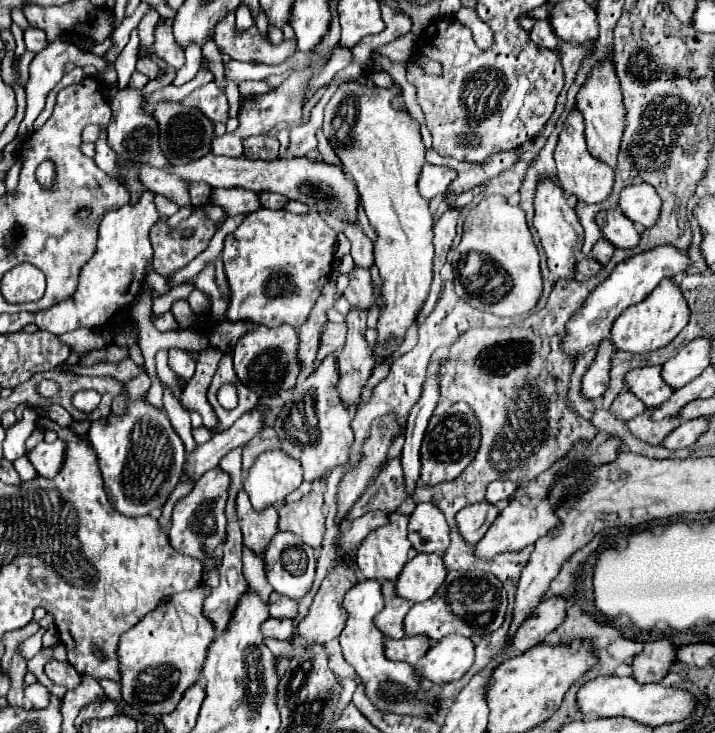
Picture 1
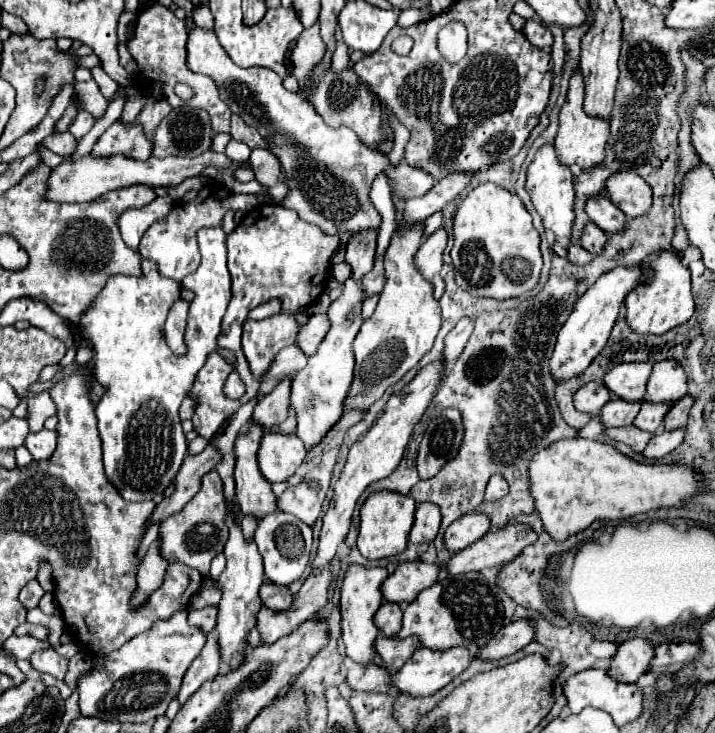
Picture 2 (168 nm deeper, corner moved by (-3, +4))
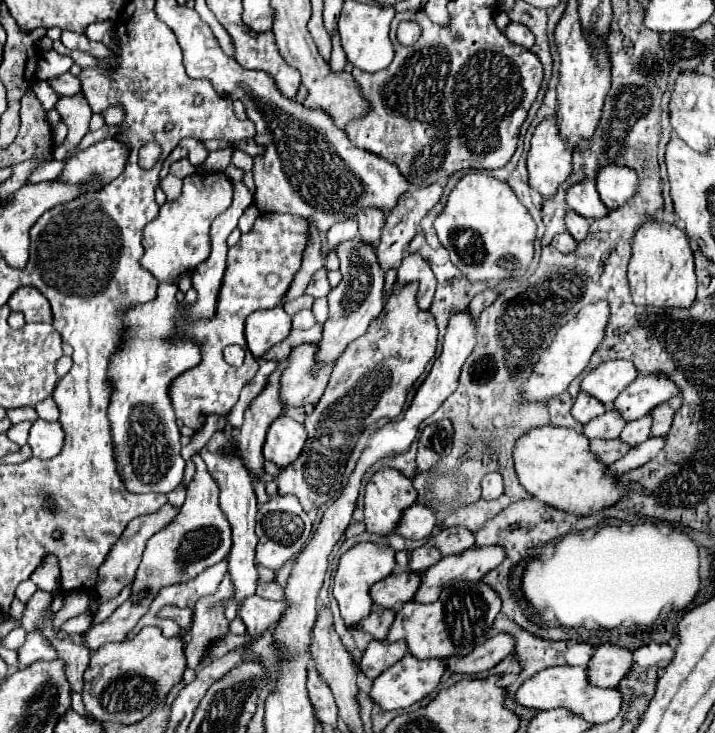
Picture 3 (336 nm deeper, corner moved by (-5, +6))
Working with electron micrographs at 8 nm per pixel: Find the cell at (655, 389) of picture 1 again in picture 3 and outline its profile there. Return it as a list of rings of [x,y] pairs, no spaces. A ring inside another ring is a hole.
[[[611,360],[599,364],[595,370],[591,370],[583,382],[581,390],[589,396],[597,398],[601,404],[611,404],[619,392],[623,392],[633,380],[637,378],[635,366],[629,360]]]

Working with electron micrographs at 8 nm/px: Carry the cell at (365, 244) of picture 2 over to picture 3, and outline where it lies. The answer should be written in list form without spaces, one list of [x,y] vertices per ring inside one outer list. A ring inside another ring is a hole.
[[[363,208],[355,214],[359,222],[359,236],[361,240],[373,244],[381,236],[381,228],[385,224],[385,214],[381,208]]]

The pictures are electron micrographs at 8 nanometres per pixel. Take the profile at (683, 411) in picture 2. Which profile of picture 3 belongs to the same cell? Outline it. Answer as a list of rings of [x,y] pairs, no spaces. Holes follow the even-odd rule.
[[[673,396],[671,400],[655,406],[649,414],[653,418],[653,424],[651,424],[651,436],[665,436],[671,428],[671,420],[673,420],[673,414],[675,410],[681,406],[681,398],[679,396]]]

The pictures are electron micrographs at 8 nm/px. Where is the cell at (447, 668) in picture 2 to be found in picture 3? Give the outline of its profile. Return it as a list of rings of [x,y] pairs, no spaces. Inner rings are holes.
[[[405,654],[399,662],[395,662],[393,666],[389,666],[387,670],[383,670],[371,686],[369,698],[381,708],[381,710],[401,710],[401,708],[409,708],[411,704],[419,702],[421,698],[425,698],[431,690],[435,690],[435,686],[439,684],[439,678],[445,672],[445,662],[441,658],[429,658],[429,660],[417,660],[409,654]]]

